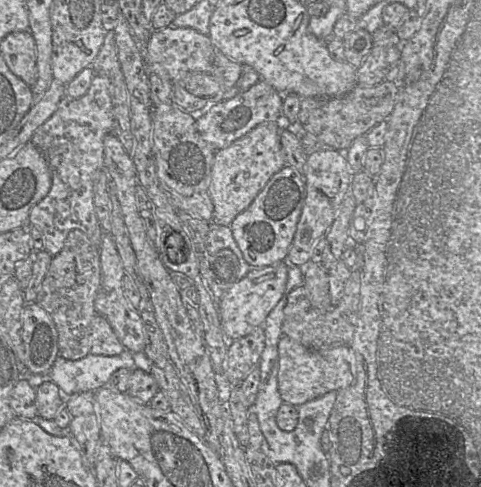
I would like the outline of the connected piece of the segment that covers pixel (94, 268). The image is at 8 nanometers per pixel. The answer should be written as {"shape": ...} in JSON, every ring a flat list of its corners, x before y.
{"shape":[[72,230,67,235,62,250,53,257,35,300,35,303,49,314,56,326,58,354,62,358,75,361,90,354,90,326,98,314,95,309,95,299,100,290,101,279,100,247,95,246,83,232]]}

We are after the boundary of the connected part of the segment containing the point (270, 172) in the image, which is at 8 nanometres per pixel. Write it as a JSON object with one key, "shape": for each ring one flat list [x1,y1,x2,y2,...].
{"shape":[[264,123,216,151,209,194,214,205,212,226,229,226,243,212,264,188,271,177,286,165,280,141,281,123]]}

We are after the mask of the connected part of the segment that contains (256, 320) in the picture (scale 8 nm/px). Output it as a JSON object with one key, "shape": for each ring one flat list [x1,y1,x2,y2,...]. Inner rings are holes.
{"shape":[[285,260,273,266,252,268,217,302,221,328,230,342,251,334,257,328,262,328,271,310,284,296,288,270,291,266]]}

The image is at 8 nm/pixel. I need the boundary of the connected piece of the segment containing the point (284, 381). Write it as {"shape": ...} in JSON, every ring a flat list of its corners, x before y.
{"shape":[[287,336,278,343,278,390,283,403,293,406,349,386,356,375,357,356,351,346,341,345,324,350,309,349]]}

